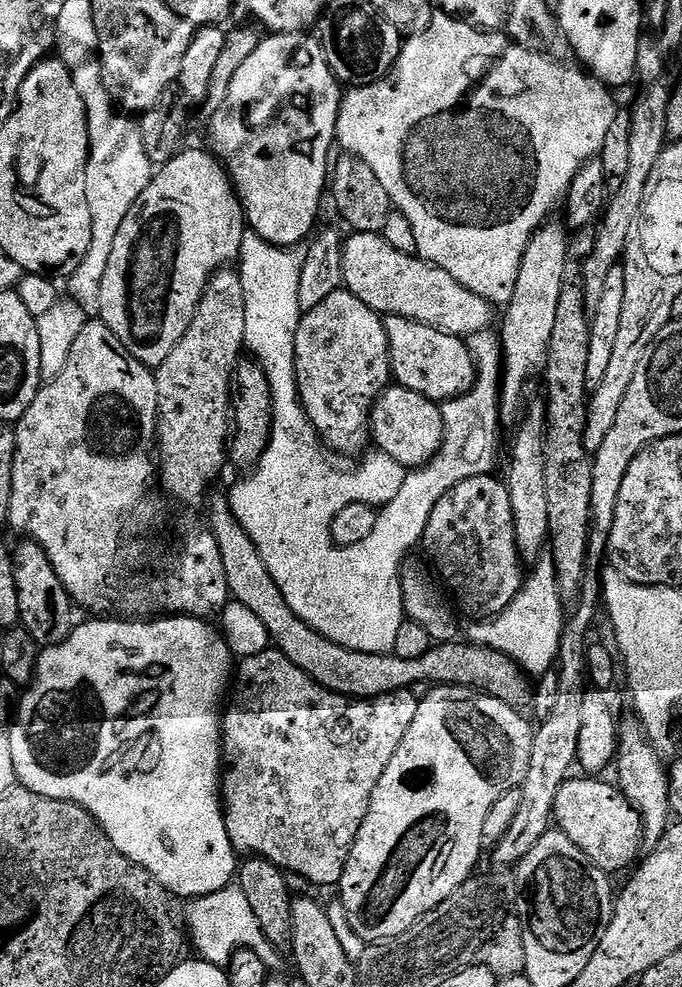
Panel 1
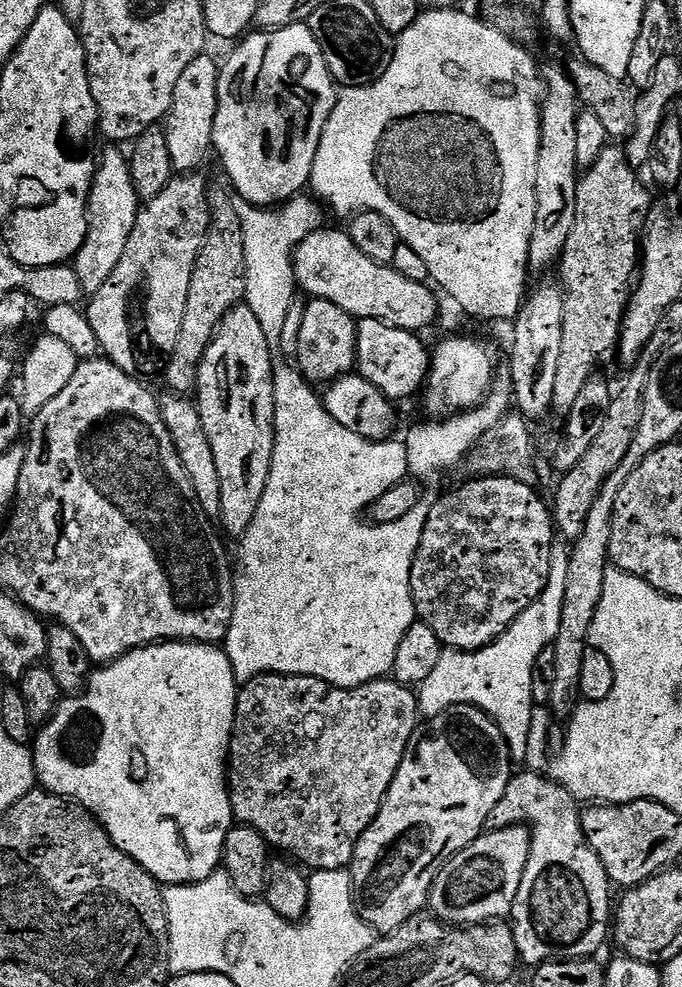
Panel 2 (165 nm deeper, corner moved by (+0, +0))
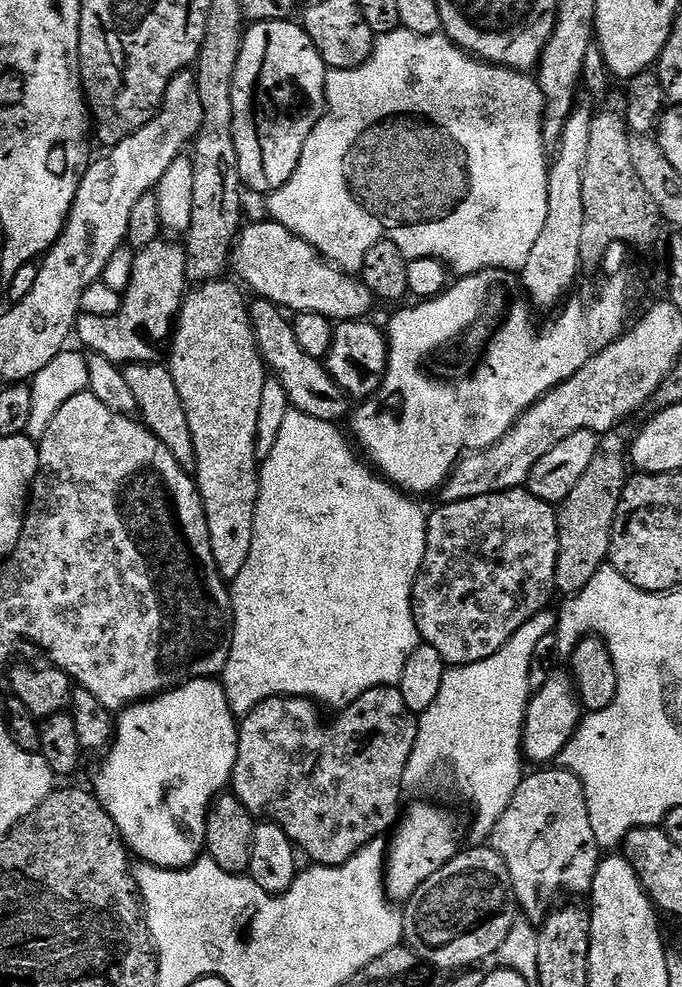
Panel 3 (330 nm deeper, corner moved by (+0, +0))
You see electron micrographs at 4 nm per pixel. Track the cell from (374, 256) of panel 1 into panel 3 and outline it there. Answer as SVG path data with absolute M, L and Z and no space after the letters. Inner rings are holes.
M275 222L267 223L245 223L241 227L240 234L236 237L230 261L234 272L236 268L237 274L241 276L239 279L245 285L248 283L256 291L255 295L257 297L271 300L273 304L280 305L281 309L287 310L289 313L292 311L292 314L313 312L314 314L327 316L333 322L358 320L369 315L367 312L371 310L372 304L374 305L374 297L371 290L364 285L363 279L357 278L355 275L349 274L325 260L318 249L310 246L310 242L296 236L286 226Z

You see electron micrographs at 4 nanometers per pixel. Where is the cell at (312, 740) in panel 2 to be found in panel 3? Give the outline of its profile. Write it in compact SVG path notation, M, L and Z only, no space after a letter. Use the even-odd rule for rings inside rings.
M389 686L386 688L375 688L366 690L362 698L358 698L349 708L341 708L335 713L336 716L329 724L324 724L320 717L321 709L311 700L306 700L302 696L271 696L268 700L263 700L255 710L243 717L238 724L238 735L236 745L238 754L236 755L236 765L232 771L232 783L230 785L231 795L236 796L246 810L254 818L269 824L276 824L280 827L301 853L309 856L311 863L325 868L339 868L346 863L358 850L362 850L371 840L381 839L385 834L391 833L395 829L402 816L400 799L404 796L406 781L404 775L410 762L410 750L414 750L414 742L418 738L417 713L411 712L406 706L406 698L402 698L399 687Z

